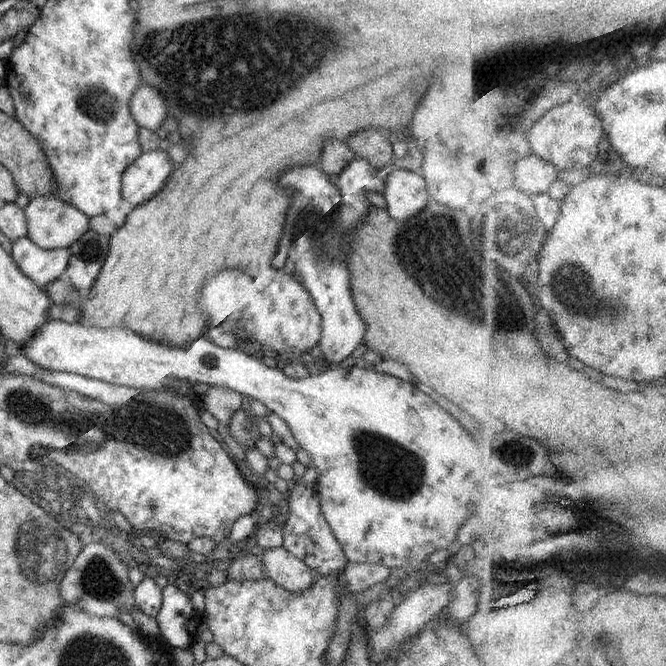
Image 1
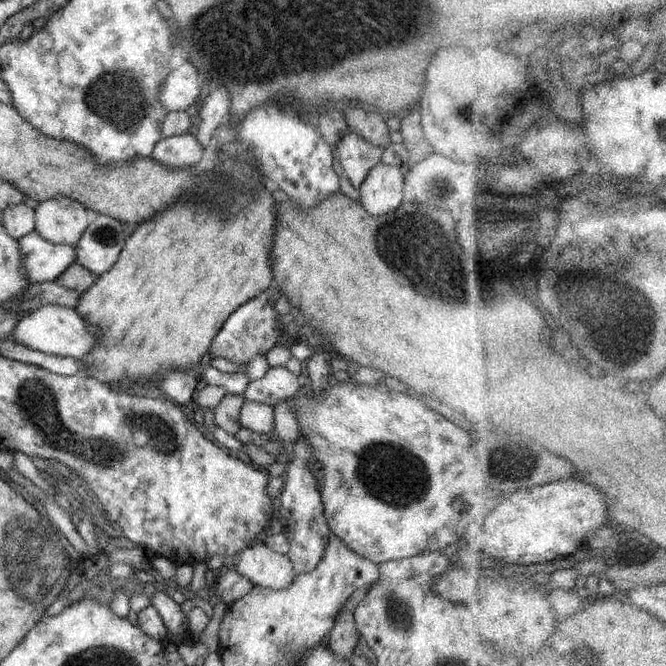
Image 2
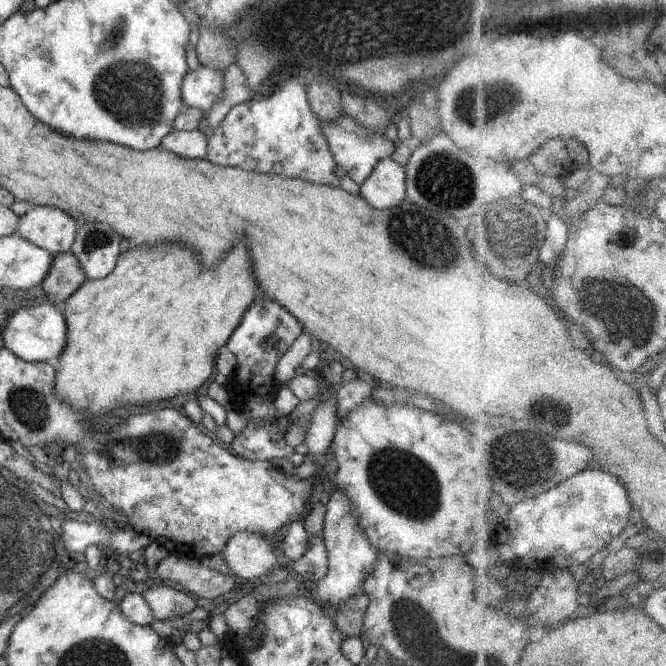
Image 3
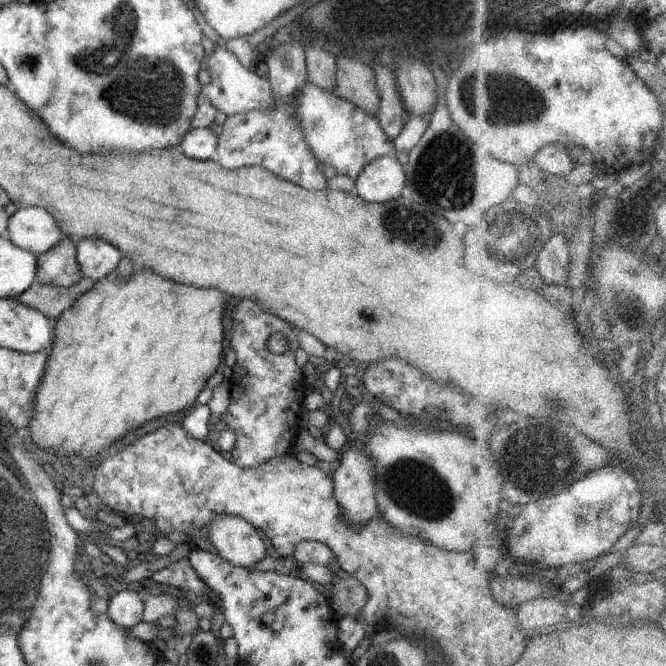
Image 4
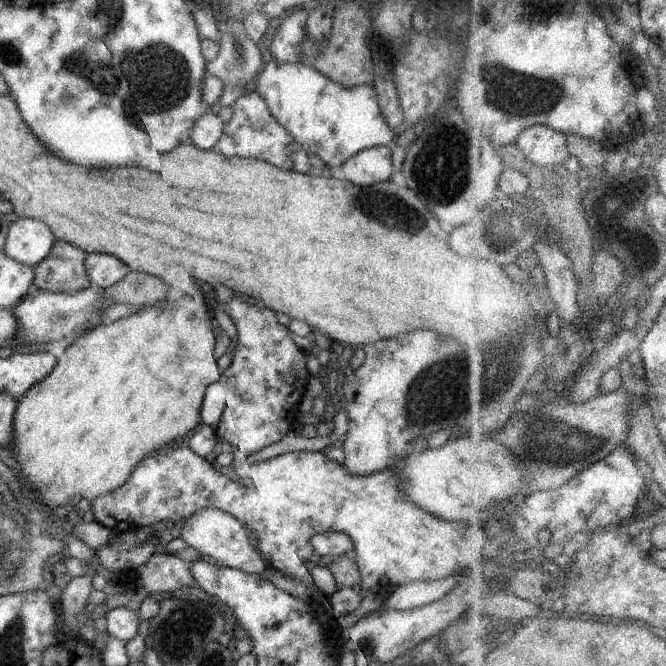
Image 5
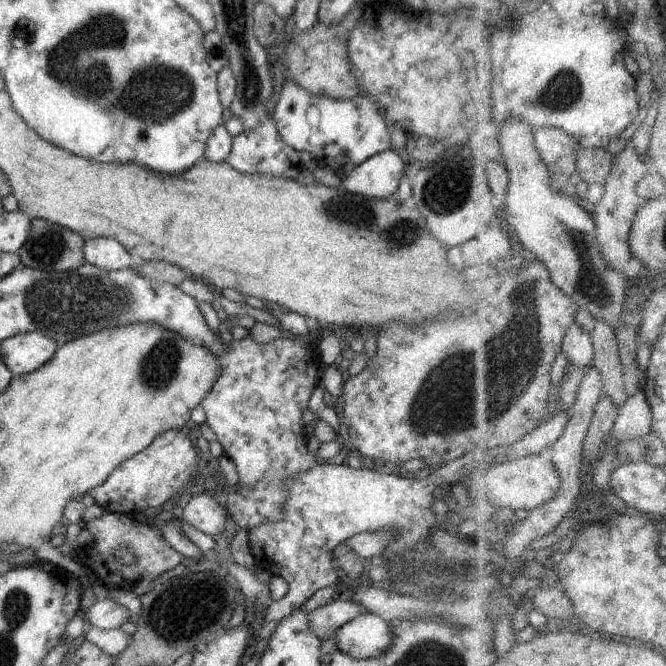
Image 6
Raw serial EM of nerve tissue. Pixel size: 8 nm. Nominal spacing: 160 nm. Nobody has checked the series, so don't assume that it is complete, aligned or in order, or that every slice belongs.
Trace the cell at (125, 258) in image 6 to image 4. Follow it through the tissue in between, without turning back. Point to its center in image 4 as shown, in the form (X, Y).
(97, 259)

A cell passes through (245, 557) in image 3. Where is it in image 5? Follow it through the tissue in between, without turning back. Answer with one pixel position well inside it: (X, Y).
(210, 532)

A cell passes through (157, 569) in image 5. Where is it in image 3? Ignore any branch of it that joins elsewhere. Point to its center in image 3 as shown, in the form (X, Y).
(203, 583)

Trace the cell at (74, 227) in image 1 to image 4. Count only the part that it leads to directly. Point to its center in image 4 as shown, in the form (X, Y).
(31, 229)

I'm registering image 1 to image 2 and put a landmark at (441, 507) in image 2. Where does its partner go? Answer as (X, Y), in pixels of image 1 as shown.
(450, 505)

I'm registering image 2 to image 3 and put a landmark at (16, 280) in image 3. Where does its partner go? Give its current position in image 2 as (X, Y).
(25, 277)

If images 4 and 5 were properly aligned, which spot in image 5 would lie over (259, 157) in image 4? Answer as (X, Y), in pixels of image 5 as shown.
(254, 146)

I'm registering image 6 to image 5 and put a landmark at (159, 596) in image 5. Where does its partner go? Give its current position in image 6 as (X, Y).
(154, 585)

